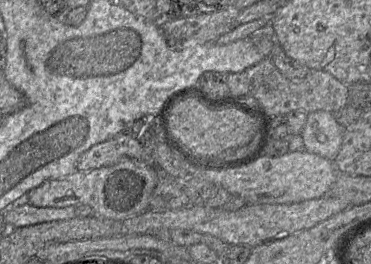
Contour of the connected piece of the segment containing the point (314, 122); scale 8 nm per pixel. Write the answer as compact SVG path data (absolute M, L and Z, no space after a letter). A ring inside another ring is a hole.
M331 112L309 113L301 133L305 150L334 161L342 146L344 129Z

